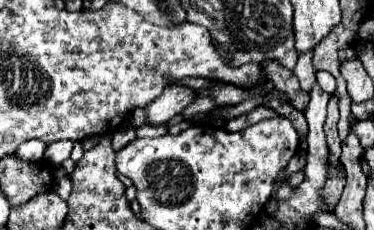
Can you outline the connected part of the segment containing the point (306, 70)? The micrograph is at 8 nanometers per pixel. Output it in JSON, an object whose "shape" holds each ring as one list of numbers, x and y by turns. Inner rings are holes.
{"shape":[[307,51,307,53,299,55,299,61,297,61,295,69,293,69,293,73,297,75,297,79,299,79,301,87,303,87,303,91,307,91,307,93,311,93,311,87,315,87,315,85,317,85,315,69,311,67,311,57,313,57,313,53,311,53,311,51]]}

